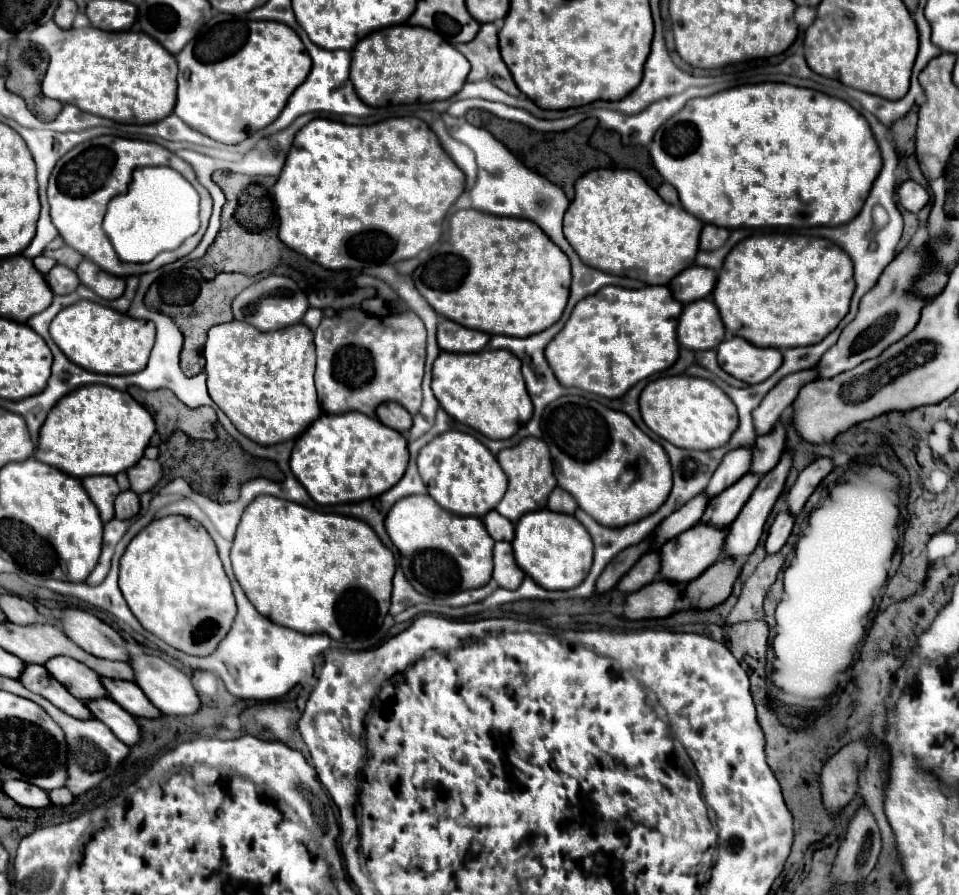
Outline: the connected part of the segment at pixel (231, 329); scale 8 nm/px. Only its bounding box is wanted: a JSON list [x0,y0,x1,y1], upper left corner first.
[205,322,321,446]

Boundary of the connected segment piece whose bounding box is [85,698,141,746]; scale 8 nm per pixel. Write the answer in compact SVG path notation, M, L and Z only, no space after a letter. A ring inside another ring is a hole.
M91 700L85 702L89 706L89 710L93 712L93 716L97 720L101 720L103 724L107 724L115 736L125 742L127 746L135 746L141 740L141 728L135 720L135 716L131 716L127 710L123 710L117 702L113 700Z

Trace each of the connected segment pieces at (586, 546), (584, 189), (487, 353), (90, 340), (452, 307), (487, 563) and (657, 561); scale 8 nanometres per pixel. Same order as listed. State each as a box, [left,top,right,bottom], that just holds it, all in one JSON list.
[[513,510,593,590],[563,168,703,286],[433,350,533,440],[51,300,155,374],[411,210,571,336],[385,494,495,598],[617,552,661,592]]

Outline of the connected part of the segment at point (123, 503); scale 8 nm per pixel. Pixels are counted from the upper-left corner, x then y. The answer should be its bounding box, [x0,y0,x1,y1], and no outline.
[115,490,139,520]

